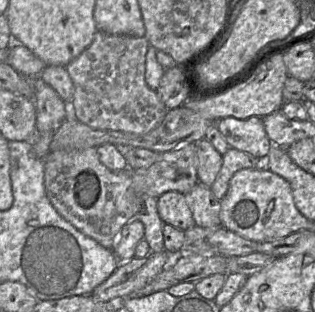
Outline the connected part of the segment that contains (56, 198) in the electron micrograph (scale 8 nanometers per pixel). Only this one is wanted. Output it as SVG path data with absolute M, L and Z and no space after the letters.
M195 143L160 153L159 159L147 169L111 171L101 163L95 147L72 151L58 150L49 152L45 158L45 190L54 208L80 232L110 250L113 248L122 227L141 210L147 198L154 197L158 199L168 191L188 194L198 182Z

